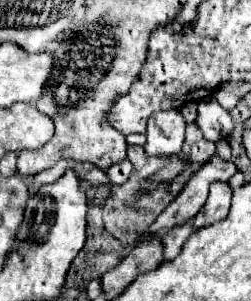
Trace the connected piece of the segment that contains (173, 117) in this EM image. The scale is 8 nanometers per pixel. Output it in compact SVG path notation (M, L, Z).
M178 109L160 111L148 121L146 155L174 155L182 149L186 121Z

